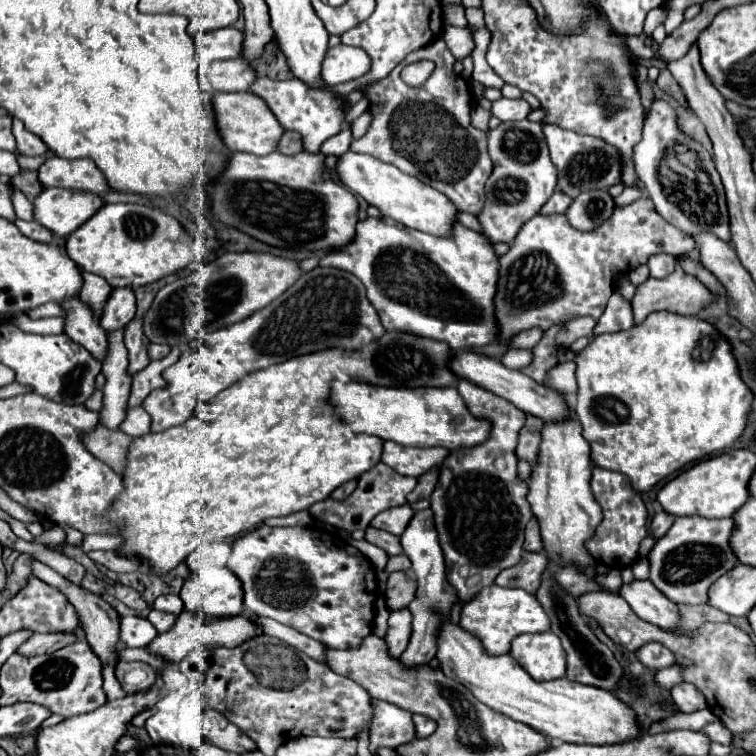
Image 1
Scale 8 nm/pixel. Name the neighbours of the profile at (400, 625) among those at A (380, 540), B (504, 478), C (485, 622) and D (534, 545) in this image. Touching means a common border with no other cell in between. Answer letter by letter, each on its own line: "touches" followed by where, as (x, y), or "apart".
A: apart
B: apart
C: apart
D: apart

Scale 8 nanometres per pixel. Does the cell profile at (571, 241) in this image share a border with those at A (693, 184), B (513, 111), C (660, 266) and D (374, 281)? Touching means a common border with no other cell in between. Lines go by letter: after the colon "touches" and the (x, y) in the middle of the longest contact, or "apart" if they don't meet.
A: touches (663, 217)
B: apart
C: touches (659, 253)
D: touches (493, 300)

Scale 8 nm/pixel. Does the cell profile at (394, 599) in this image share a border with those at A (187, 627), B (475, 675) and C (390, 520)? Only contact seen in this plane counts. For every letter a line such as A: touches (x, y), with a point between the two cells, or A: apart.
A: apart
B: apart
C: apart

